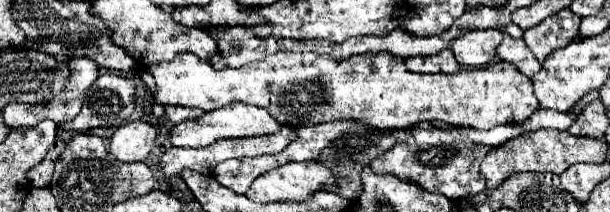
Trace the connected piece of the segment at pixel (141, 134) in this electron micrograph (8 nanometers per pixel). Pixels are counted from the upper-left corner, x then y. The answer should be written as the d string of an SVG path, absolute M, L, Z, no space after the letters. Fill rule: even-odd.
M129 121L127 125L119 127L111 137L109 153L115 155L119 161L143 161L153 145L155 145L155 127L147 121Z

